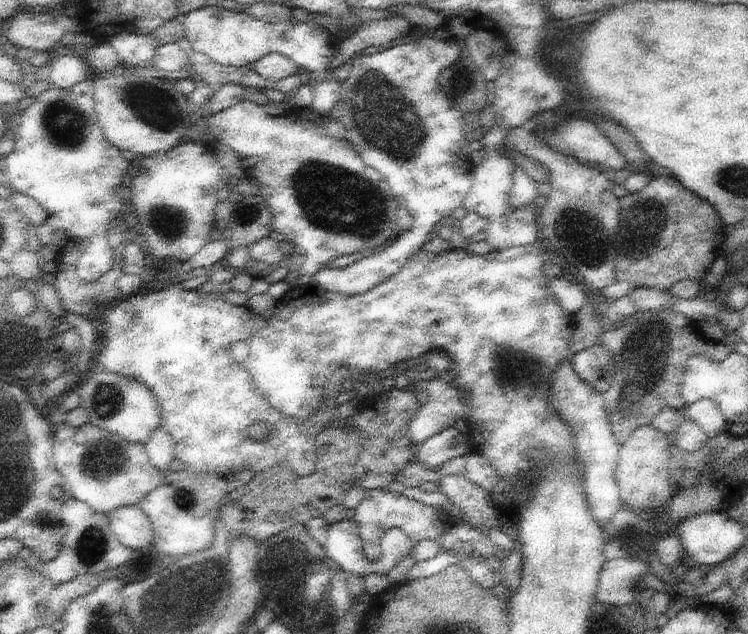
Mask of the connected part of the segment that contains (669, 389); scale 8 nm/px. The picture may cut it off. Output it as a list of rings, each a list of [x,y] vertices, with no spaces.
[[[670,308],[664,310],[639,310],[638,314],[626,320],[620,327],[600,334],[597,344],[608,348],[614,358],[614,378],[608,390],[603,393],[608,412],[608,422],[612,428],[615,439],[622,446],[628,437],[640,426],[651,425],[652,421],[664,408],[676,408],[682,412],[688,404],[682,398],[682,381],[688,360],[694,354],[702,354],[710,360],[726,360],[732,354],[732,345],[723,340],[714,342],[702,334],[696,322],[692,322],[688,316],[680,312],[674,312]]]

